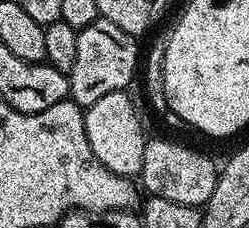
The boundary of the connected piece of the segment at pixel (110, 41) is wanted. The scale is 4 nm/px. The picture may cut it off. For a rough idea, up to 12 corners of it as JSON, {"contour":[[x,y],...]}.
{"contour":[[98,18],[77,33],[69,96],[82,109],[126,91],[138,41]]}

